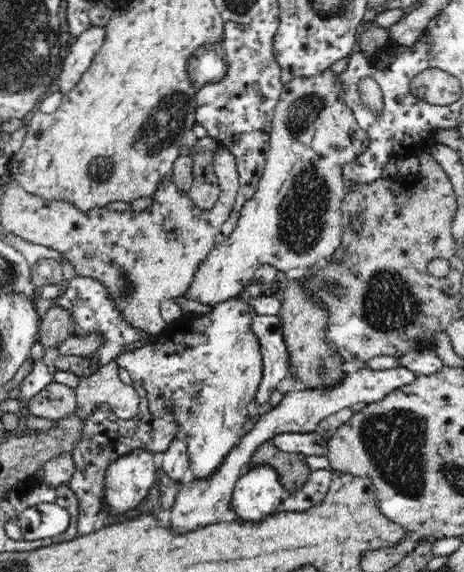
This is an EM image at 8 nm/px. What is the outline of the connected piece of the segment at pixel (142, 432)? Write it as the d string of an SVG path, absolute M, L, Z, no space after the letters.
M108 403L100 404L94 412L84 418L80 442L72 450L72 458L75 464L74 474L66 482L70 490L75 494L79 504L77 520L77 536L90 534L96 526L102 511L102 498L104 498L104 472L117 458L131 453L134 449L144 449L150 453L164 452L176 436L183 435L180 424L173 419L152 419L152 430L141 427L139 416L123 420L114 414Z

